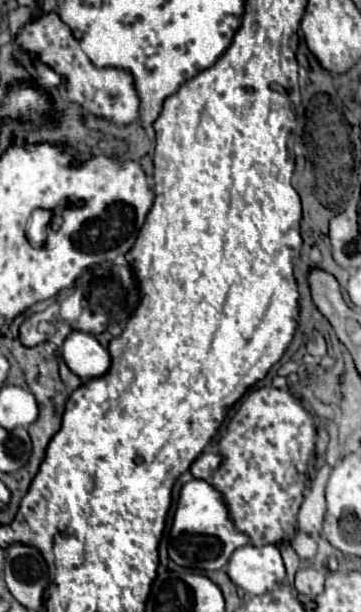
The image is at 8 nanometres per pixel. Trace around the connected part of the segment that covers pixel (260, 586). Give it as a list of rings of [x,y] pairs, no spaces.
[[[243,546],[227,562],[227,576],[247,594],[271,592],[285,578],[283,558],[277,546]]]

